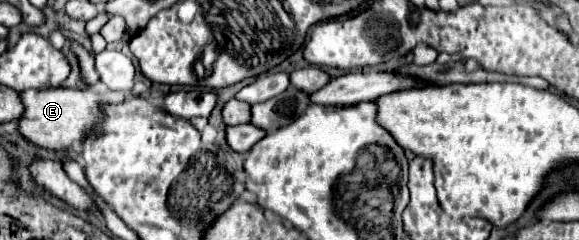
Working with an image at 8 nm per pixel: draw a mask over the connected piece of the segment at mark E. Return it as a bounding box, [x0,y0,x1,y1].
[18,89,126,151]

